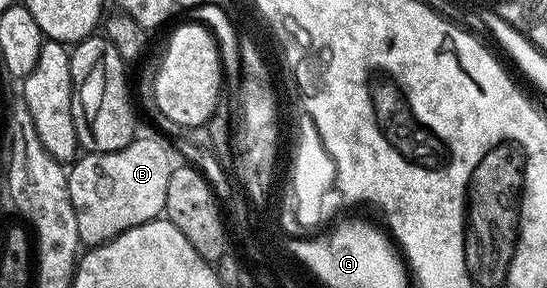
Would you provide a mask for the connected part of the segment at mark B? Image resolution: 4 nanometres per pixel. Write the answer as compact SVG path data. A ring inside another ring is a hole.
M141 138L128 143L120 152L87 153L87 158L84 159L85 157L83 157L73 167L75 170L69 171L70 198L72 208L75 209L79 240L83 247L103 246L106 242L119 238L126 230L136 228L145 222L155 221L165 211L166 197L168 196L168 176L172 169L170 154L160 143L153 142L150 138Z

